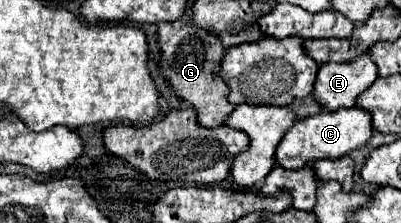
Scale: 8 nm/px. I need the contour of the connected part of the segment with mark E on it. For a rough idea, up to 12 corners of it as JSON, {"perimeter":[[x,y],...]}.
{"perimeter":[[370,55],[324,63],[312,97],[326,111],[356,105],[378,69]]}

